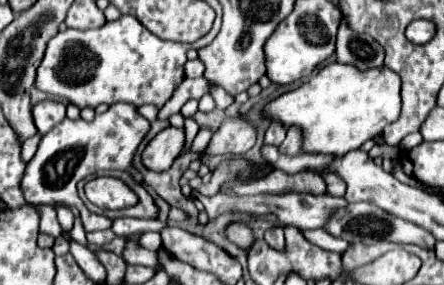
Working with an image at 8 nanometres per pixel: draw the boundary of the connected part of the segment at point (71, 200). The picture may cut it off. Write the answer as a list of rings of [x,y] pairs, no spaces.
[[[130,103],[110,105],[110,109],[106,113],[96,115],[92,123],[86,123],[84,119],[78,119],[78,121],[64,119],[60,125],[56,125],[50,133],[42,137],[36,155],[26,165],[26,171],[20,183],[24,199],[32,205],[64,203],[68,207],[78,207],[86,231],[110,229],[112,225],[110,219],[104,219],[102,215],[94,215],[84,207],[82,199],[78,197],[76,185],[90,173],[106,171],[106,169],[130,171],[136,181],[142,181],[142,175],[132,169],[132,157],[142,137],[148,133],[148,129],[150,129],[150,123],[144,117],[140,117],[136,113],[136,107]]]

